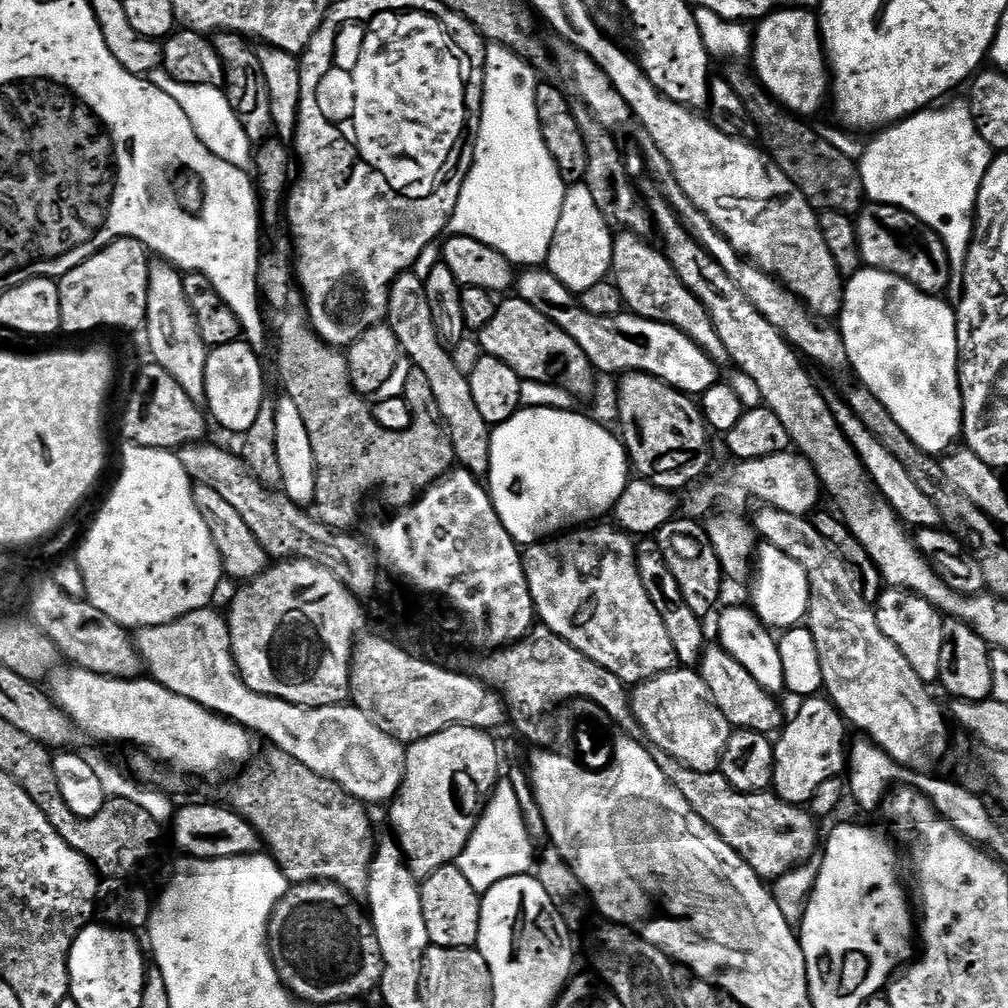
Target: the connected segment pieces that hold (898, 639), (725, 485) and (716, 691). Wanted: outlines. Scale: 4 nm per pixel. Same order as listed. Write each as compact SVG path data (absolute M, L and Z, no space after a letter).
M891 586L883 589L880 601L875 601L878 626L898 650L902 650L902 658L910 662L910 670L922 678L926 686L932 686L939 681L940 663L942 662L942 630L945 617L930 602L926 602L918 594L908 592L904 588Z
M795 451L770 454L766 458L733 463L732 473L720 484L720 496L728 504L757 500L757 505L786 510L786 514L808 516L820 504L822 485L814 466Z
M719 646L705 647L704 655L700 657L698 671L706 686L710 686L710 694L714 702L718 702L718 710L726 714L733 729L745 728L765 734L776 734L783 729L786 715L784 716L779 702L776 701L779 699L762 686L758 686L758 682L754 682L754 677L750 675L750 670L739 664L727 650Z

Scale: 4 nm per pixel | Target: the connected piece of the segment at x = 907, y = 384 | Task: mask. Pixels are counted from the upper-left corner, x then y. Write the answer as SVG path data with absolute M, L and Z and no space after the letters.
M864 266L861 267L859 272L855 272L844 285L844 306L840 309L838 327L842 338L846 342L846 354L848 355L851 371L856 371L856 376L860 379L857 381L863 387L869 388L874 394L874 398L878 398L878 402L882 402L882 406L886 406L886 410L890 410L890 418L894 418L894 422L898 422L898 426L906 432L910 442L914 442L914 446L921 448L928 456L939 457L949 451L961 439L964 431L964 407L962 406L962 394L960 393L960 351L958 350L958 334L956 333L956 308L953 305L948 305L944 298L931 296L928 292L918 290L913 284L898 278L894 274Z

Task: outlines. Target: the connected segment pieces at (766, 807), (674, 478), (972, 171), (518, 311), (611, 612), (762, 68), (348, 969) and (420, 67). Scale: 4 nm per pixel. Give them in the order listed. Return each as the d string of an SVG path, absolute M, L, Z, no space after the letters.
M661 755L659 762L666 778L670 778L670 782L682 794L682 798L686 798L686 802L690 802L690 806L696 811L698 818L702 818L702 822L710 825L733 850L740 853L741 858L756 871L761 880L775 882L796 865L803 864L804 861L817 855L816 824L818 824L818 820L808 811L807 807L799 804L787 804L771 790L738 792L734 786L730 786L730 782L726 782L726 778L720 772L699 772L684 764L679 764L672 756Z
M625 372L619 377L619 380L620 385L616 388L616 412L620 415L621 428L619 428L619 431L622 433L624 448L628 451L628 459L634 465L635 475L641 480L649 480L651 484L659 488L667 488L669 490L681 490L680 488L692 483L692 485L695 485L697 483L695 480L708 468L708 436L710 437L710 429L704 423L704 414L700 411L699 403L693 397L687 396L685 392L679 392L677 388L672 388L666 382L662 382L645 372Z
M960 98L953 104L947 104L915 112L913 116L877 131L869 139L873 140L869 142L868 149L858 157L858 169L864 195L871 203L889 204L914 214L914 218L918 218L931 232L938 234L938 238L944 243L948 263L953 269L960 270L964 267L968 248L972 245L976 199L980 193L982 178L986 178L986 170L992 165L994 153L982 134L978 134L978 126L974 126L974 114L967 99Z
M501 299L497 303L494 318L490 318L490 326L479 332L481 353L506 362L506 366L510 366L510 370L514 370L514 374L518 374L523 381L559 384L577 398L590 395L596 388L597 377L590 358L582 354L582 346L578 346L578 342L574 342L574 338L570 338L562 326L550 322L546 314L534 310L530 302L511 299Z
M580 526L539 544L527 545L522 552L524 573L539 623L560 635L599 666L616 674L628 686L635 686L677 667L674 642L670 640L666 622L660 613L661 605L650 600L640 577L637 541L615 526L596 527L600 526Z
M777 8L755 25L750 61L756 67L754 76L773 100L793 116L811 118L830 96L830 73L824 54L824 41L820 39L819 19L806 8Z
M327 880L293 884L278 902L268 923L268 953L272 955L284 987L305 1005L340 1004L343 1000L356 1000L367 992L375 993L379 989L384 969L382 950L378 946L369 913L362 904L360 909L360 904L361 901L345 888L330 884Z
M380 8L380 12L372 12L372 16L344 16L350 18L351 24L362 26L362 44L360 52L355 60L358 62L356 71L356 96L352 96L352 129L351 135L354 137L356 148L362 154L362 158L373 172L376 172L395 192L407 193L409 190L416 190L419 184L431 185L443 173L444 167L448 165L450 154L456 148L458 138L462 130L468 124L473 124L475 128L480 126L480 107L484 97L484 60L472 60L468 54L464 54L462 46L456 42L455 36L450 34L444 26L441 18L436 18L432 22L432 14L427 8Z

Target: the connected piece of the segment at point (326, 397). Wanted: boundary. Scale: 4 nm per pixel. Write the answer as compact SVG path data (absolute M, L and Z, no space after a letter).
M287 243L280 244L277 248L272 248L263 253L260 257L260 269L258 270L258 282L260 283L260 295L262 297L262 308L266 313L266 324L270 329L270 336L276 339L276 366L280 370L280 382L284 386L287 399L294 402L294 406L298 406L298 410L302 414L302 422L306 422L306 434L310 434L310 446L314 449L314 462L316 463L316 502L315 511L318 513L318 519L335 530L348 528L356 520L356 515L360 512L360 503L364 500L364 495L371 490L375 484L384 484L384 500L392 507L392 510L407 508L412 501L419 497L420 493L430 484L444 477L448 472L453 471L456 464L456 455L454 454L454 446L448 437L448 431L444 429L444 419L438 410L438 402L434 398L434 390L430 390L430 381L426 379L426 374L413 370L409 375L408 389L406 399L410 410L412 411L412 424L406 430L386 430L382 426L378 426L378 422L372 413L372 404L363 396L359 396L354 390L354 386L350 382L350 370L348 369L348 357L343 351L334 350L331 344L327 344L325 340L318 335L312 324L308 321L308 306L304 299L304 293L300 291L300 286L296 282L296 270L294 267L294 252Z

